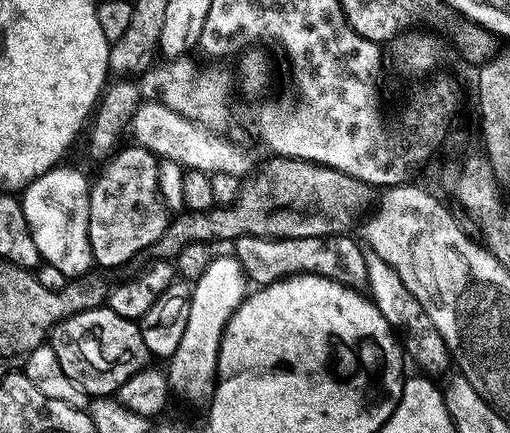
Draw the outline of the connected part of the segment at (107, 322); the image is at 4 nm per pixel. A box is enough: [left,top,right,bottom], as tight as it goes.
[50,306,150,398]

